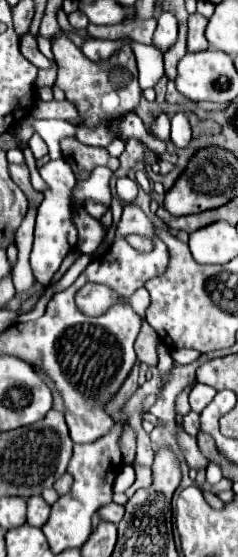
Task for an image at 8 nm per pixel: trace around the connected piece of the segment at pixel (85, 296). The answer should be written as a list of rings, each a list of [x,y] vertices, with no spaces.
[[[85,284],[75,298],[81,312],[89,316],[103,314],[115,300],[117,300],[117,294],[113,294],[107,286],[101,286],[101,284]]]

